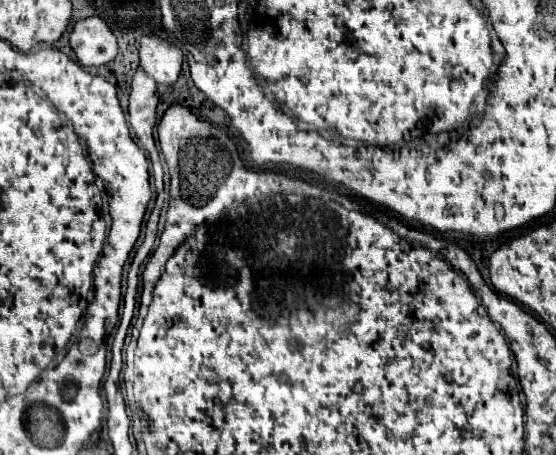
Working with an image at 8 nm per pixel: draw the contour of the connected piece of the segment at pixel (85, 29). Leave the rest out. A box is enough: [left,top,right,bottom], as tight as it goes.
[70,16,118,66]

